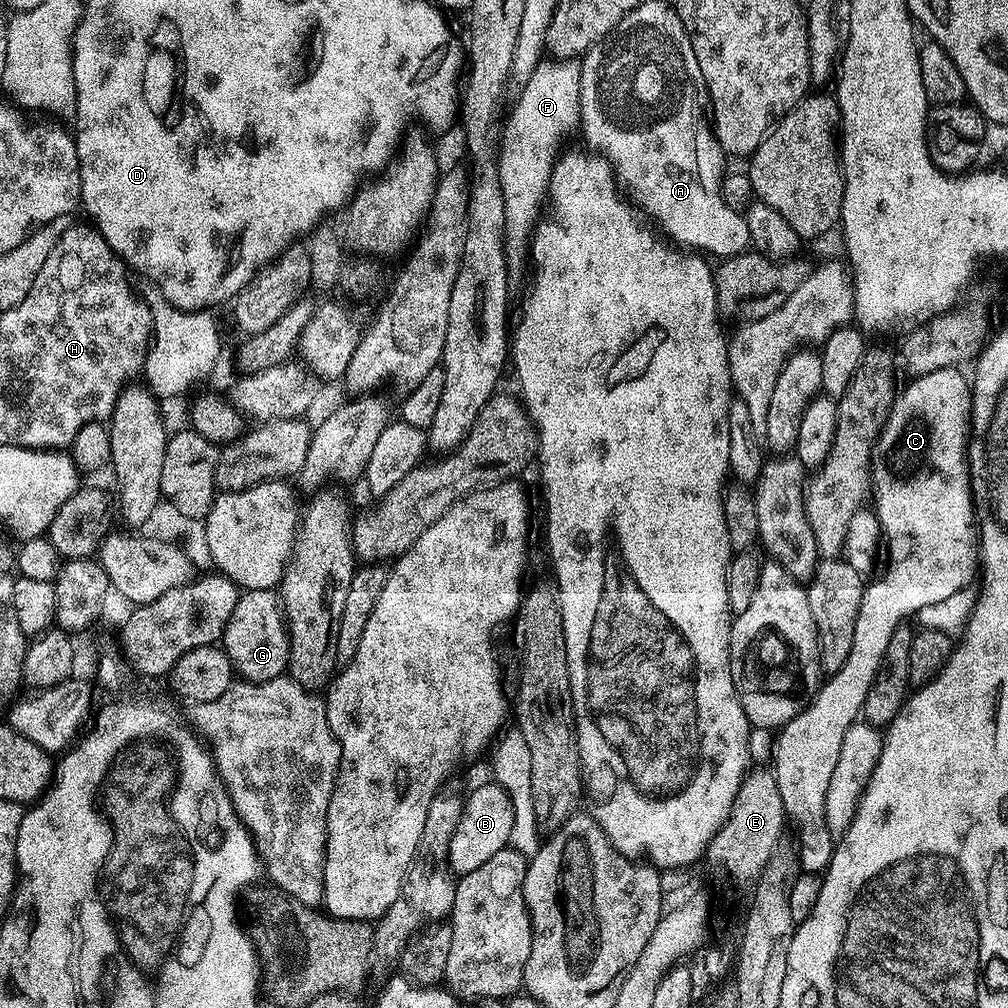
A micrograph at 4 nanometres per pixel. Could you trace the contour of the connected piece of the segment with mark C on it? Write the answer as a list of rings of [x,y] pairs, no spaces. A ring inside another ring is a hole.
[[[959,367],[943,368],[942,370],[934,370],[934,374],[922,374],[921,376],[909,379],[909,384],[905,388],[903,385],[902,391],[897,395],[895,403],[892,404],[892,409],[888,412],[888,418],[884,423],[883,430],[880,431],[880,436],[876,440],[870,457],[870,484],[874,489],[874,500],[876,496],[874,511],[876,517],[880,519],[880,531],[883,539],[886,541],[886,556],[888,552],[888,556],[892,561],[889,562],[884,576],[878,577],[873,584],[871,581],[865,587],[862,594],[860,613],[854,622],[854,638],[850,646],[850,654],[846,654],[846,662],[842,666],[842,670],[831,673],[821,683],[820,687],[816,689],[815,696],[809,700],[806,707],[789,724],[779,729],[774,736],[774,771],[776,773],[778,794],[782,794],[785,817],[796,822],[796,830],[800,838],[800,840],[798,839],[800,867],[806,872],[823,873],[827,869],[828,863],[832,860],[833,850],[836,849],[837,841],[834,839],[834,833],[826,826],[826,814],[824,813],[826,786],[830,786],[830,774],[834,774],[834,765],[838,762],[838,750],[842,750],[842,738],[846,738],[846,730],[852,724],[857,723],[858,717],[861,715],[864,703],[866,702],[866,694],[870,690],[870,686],[878,674],[878,666],[886,654],[886,646],[890,642],[890,634],[894,634],[894,630],[898,625],[905,623],[909,618],[915,617],[916,612],[922,610],[922,606],[934,606],[934,602],[943,602],[945,598],[950,598],[950,594],[969,587],[973,583],[972,579],[978,576],[978,565],[980,564],[978,521],[972,503],[972,478],[968,470],[968,441],[970,439],[970,425],[972,422],[972,389],[969,377],[967,375],[964,377],[960,372],[963,371]]]

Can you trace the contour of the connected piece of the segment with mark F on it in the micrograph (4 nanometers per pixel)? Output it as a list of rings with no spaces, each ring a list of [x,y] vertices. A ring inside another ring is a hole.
[[[541,60],[534,74],[530,74],[530,82],[519,89],[517,96],[520,97],[500,136],[496,174],[501,186],[501,198],[504,199],[504,230],[507,239],[527,241],[533,235],[541,219],[542,209],[549,199],[556,162],[565,147],[564,139],[580,127],[580,60]]]

